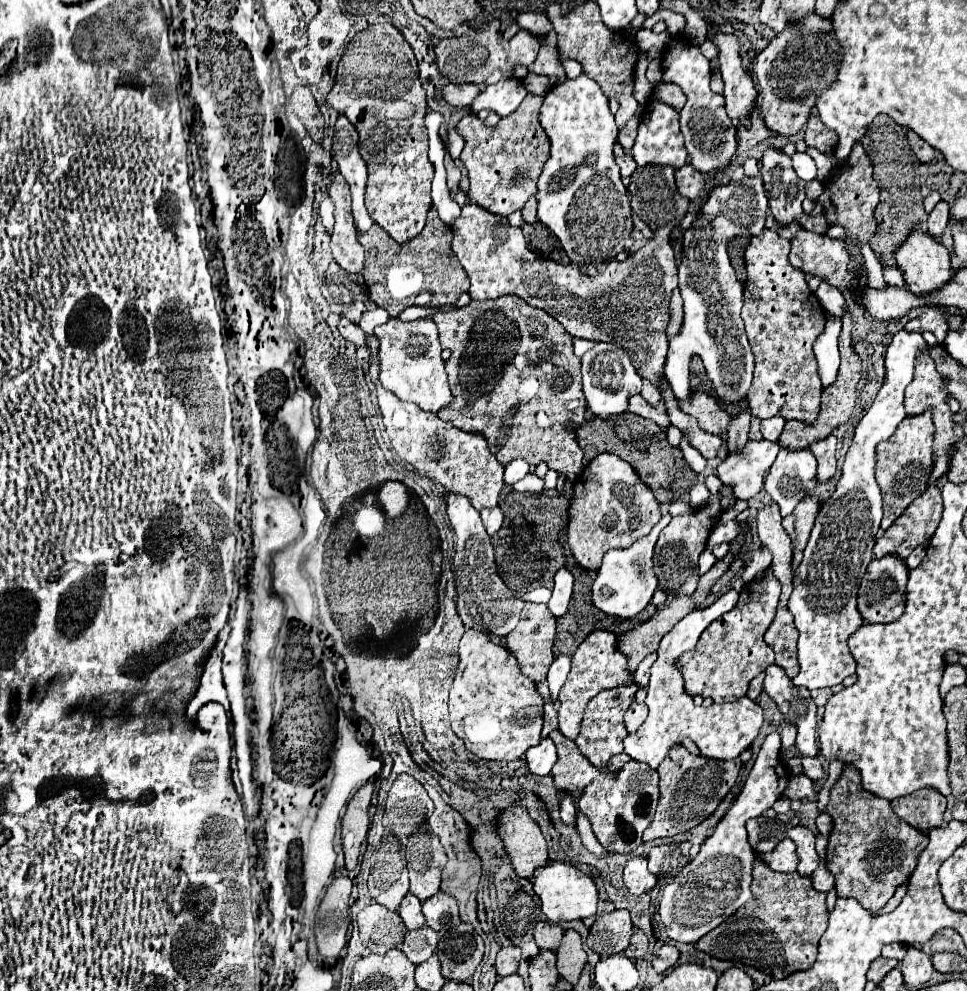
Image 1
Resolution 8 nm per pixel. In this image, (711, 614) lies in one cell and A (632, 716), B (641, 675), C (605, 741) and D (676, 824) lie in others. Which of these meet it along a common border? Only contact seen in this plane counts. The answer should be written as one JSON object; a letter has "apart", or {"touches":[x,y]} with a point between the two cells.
{"A":{"touches":[643,720]},"B":{"touches":[649,669]},"C":{"touches":[623,742]},"D":{"touches":[718,759]}}

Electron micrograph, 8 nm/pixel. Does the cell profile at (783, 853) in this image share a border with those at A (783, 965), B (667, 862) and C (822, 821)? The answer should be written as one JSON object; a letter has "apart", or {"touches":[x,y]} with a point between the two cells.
{"A":{"touches":[774,869]},"B":"apart","C":"apart"}

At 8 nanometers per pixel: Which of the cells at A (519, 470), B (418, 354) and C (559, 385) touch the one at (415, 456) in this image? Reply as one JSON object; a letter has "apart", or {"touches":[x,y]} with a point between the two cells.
{"A":{"touches":[503,475]},"B":{"touches":[406,401]},"C":{"touches":[475,433]}}

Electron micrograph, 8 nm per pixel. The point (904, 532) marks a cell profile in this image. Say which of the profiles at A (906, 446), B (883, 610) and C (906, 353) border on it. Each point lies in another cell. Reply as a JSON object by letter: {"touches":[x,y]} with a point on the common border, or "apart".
{"A":{"touches":[906,507]},"B":{"touches":[889,554]},"C":{"touches":[874,543]}}

